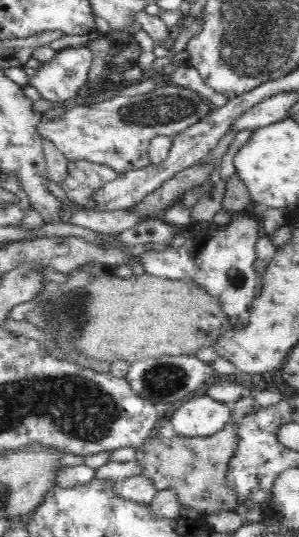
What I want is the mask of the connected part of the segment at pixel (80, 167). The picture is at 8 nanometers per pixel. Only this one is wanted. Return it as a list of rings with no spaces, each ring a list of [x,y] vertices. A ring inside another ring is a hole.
[[[67,160],[67,174],[62,190],[75,204],[86,209],[96,204],[94,194],[102,188],[106,182],[112,182],[118,176],[117,170],[104,164],[96,164],[88,160]]]

